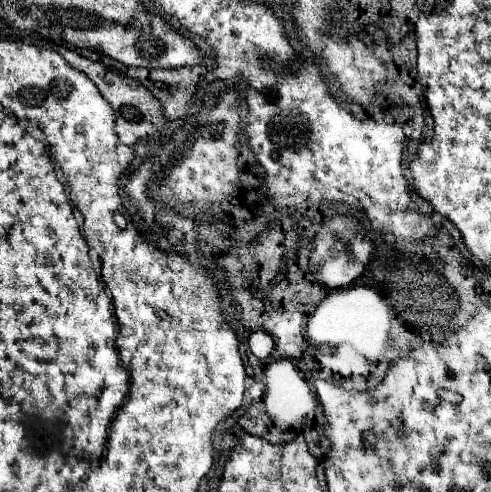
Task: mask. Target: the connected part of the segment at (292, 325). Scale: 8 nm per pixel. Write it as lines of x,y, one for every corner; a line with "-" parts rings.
301,312
275,314
265,322
263,328
275,340
275,346
281,356
301,358
305,354
305,348
307,348
307,342
303,338
305,318

